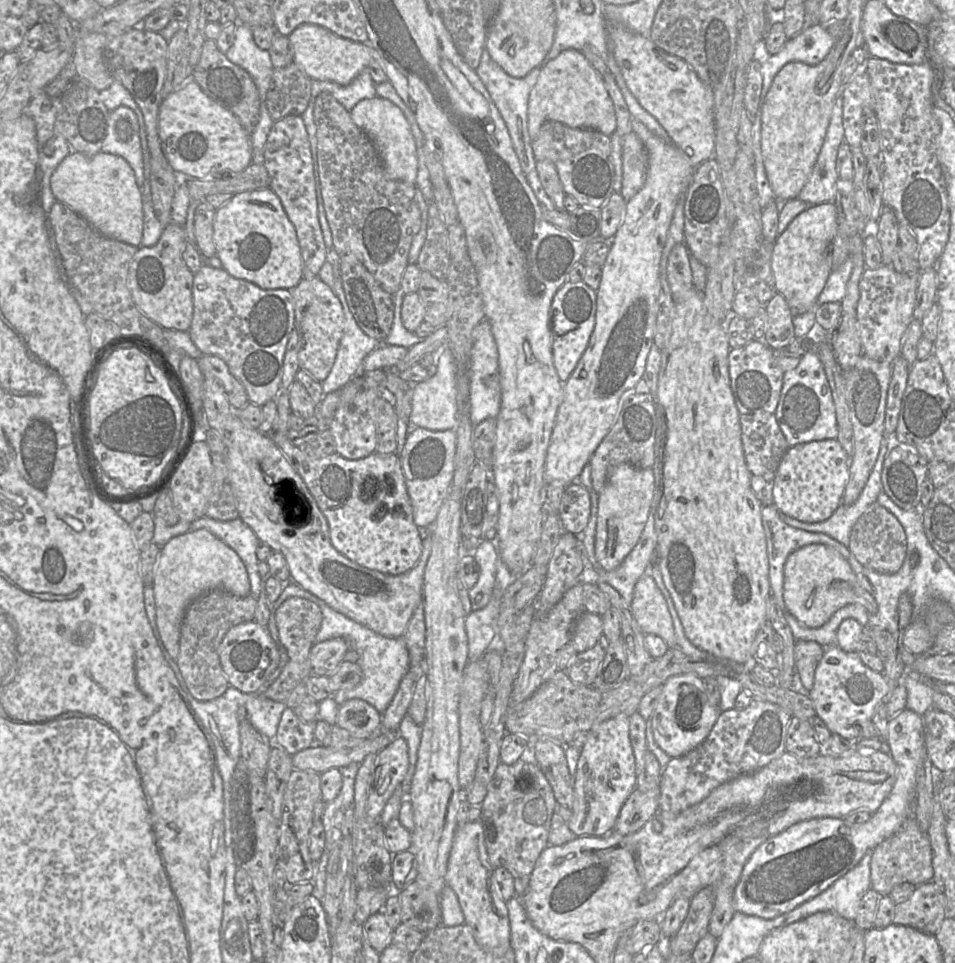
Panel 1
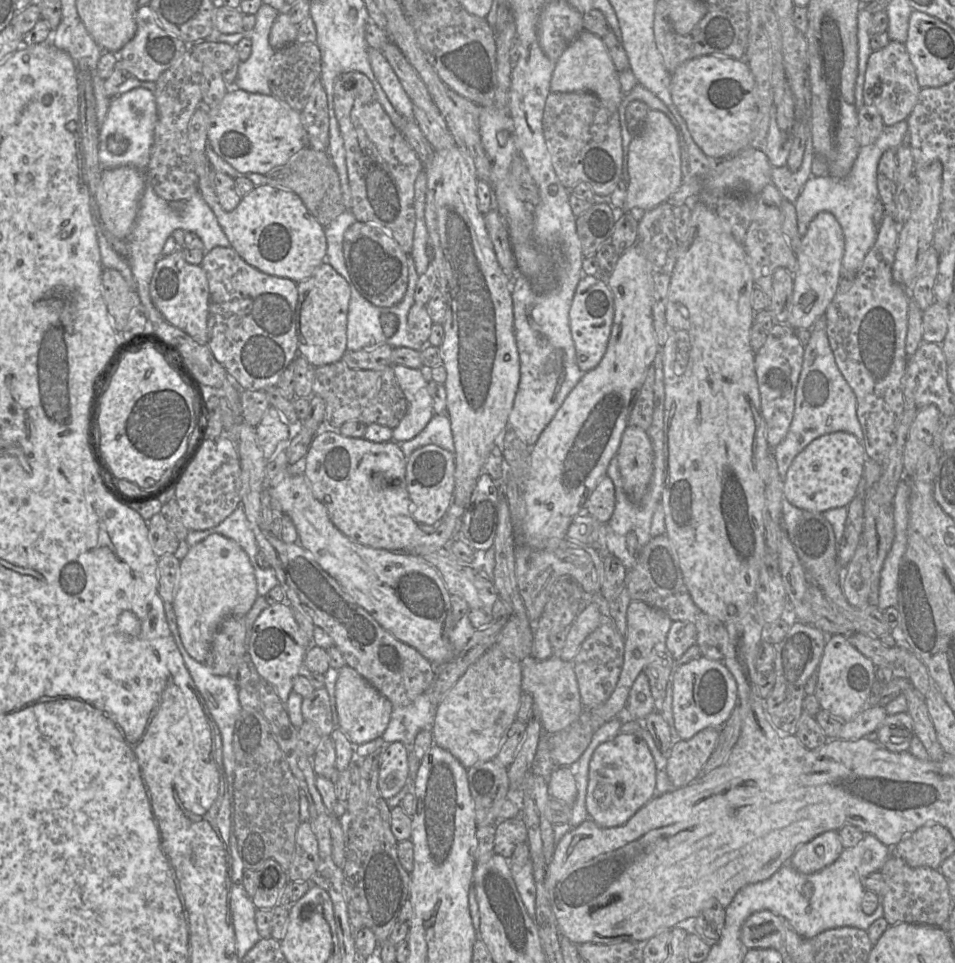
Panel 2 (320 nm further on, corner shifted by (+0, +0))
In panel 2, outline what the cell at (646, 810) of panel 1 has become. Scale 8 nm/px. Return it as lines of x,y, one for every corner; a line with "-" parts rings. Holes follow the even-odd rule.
706,728
689,740
680,740
673,744
666,754
666,771
672,789
679,789
692,784
713,753
718,739
719,728

